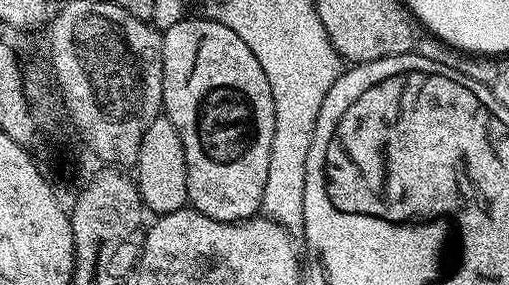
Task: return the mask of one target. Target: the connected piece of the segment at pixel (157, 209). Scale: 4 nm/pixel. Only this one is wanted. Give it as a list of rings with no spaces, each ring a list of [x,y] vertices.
[[[159,117],[144,129],[144,141],[140,141],[140,153],[136,164],[136,182],[142,198],[142,206],[147,212],[154,211],[155,216],[176,213],[176,209],[188,203],[188,169],[184,157],[184,145],[176,125],[165,117]]]

